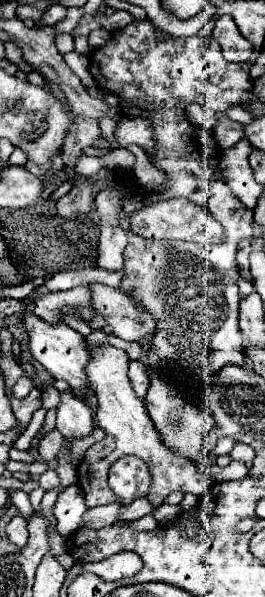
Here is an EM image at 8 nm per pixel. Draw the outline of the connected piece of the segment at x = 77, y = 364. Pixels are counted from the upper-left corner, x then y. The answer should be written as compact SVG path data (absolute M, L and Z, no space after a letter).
M25 314L23 316L23 326L25 326L27 334L29 334L29 350L31 350L33 358L37 362L41 362L49 370L49 374L53 378L65 380L71 386L73 396L77 396L83 402L93 398L95 390L93 390L93 386L91 386L91 382L87 378L87 372L85 372L87 364L91 362L91 352L87 348L87 340L79 332L71 330L67 324L61 322L59 326L51 328L51 324L41 322L39 318L35 318L35 314Z

